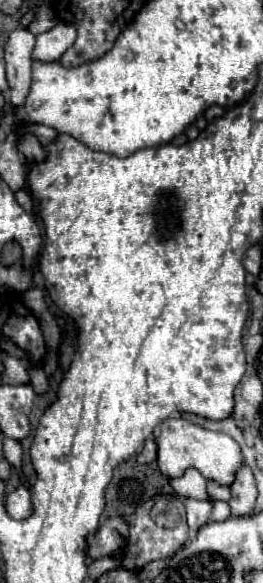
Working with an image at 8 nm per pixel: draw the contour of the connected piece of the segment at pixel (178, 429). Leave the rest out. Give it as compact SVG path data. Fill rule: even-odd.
M181 417L165 419L161 423L161 435L157 439L157 447L159 447L157 465L159 465L161 473L169 479L181 477L185 473L185 469L195 467L207 481L215 481L219 485L231 487L231 483L235 481L235 475L237 475L237 469L241 469L241 465L245 463L243 455L241 455L241 447L233 437L229 437L221 431L203 429Z

